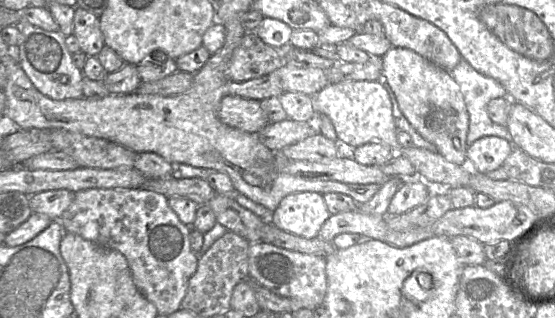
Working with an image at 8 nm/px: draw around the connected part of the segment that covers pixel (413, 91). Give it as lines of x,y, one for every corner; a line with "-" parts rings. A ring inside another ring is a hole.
391,47
383,56
382,80
392,88
405,118
413,128
427,141
434,144
437,152
447,161
459,166
467,165
467,134
469,114
460,86
450,72
430,62
418,53
401,47

